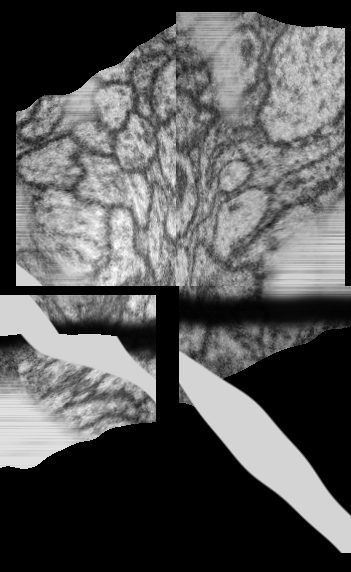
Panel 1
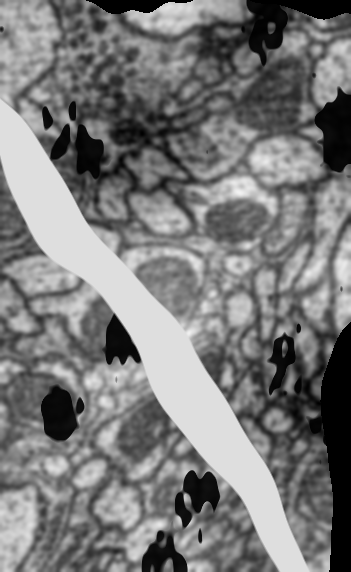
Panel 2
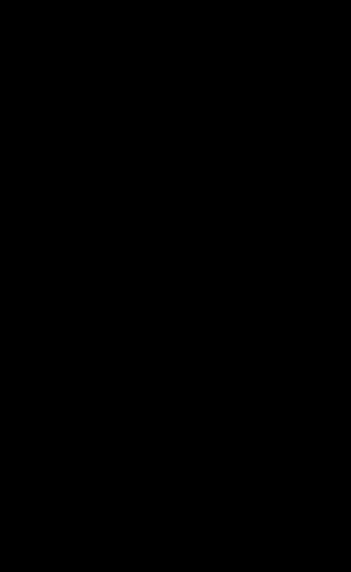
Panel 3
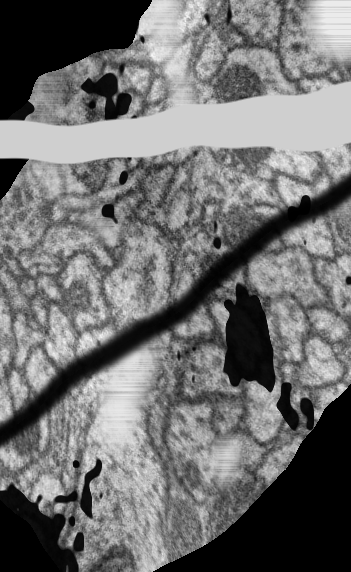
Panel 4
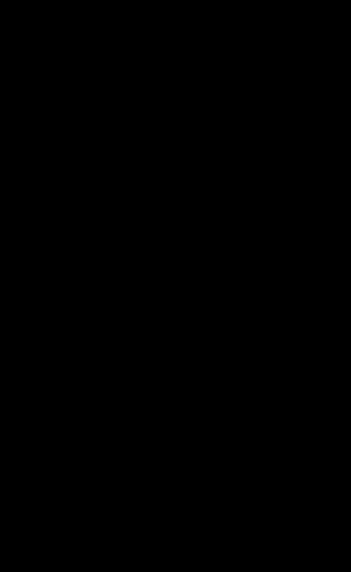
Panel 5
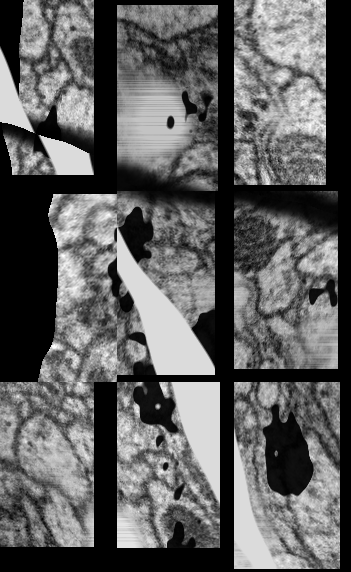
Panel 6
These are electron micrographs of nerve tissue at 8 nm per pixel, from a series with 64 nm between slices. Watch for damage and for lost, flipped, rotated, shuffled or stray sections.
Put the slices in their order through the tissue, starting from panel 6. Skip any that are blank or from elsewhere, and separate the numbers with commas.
6, 4, 1, 2

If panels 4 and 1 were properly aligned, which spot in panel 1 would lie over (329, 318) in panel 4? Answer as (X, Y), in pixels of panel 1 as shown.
(92, 140)

